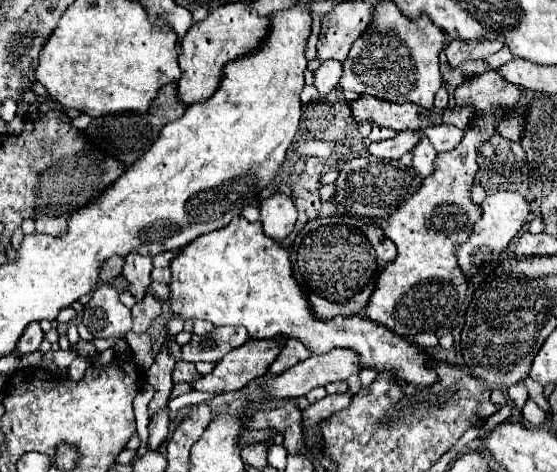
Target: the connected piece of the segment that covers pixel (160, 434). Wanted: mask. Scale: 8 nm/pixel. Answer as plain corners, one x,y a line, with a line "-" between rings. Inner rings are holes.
169,409
153,413
149,421
149,439
147,439
147,449
157,451
161,443
167,439
169,433

